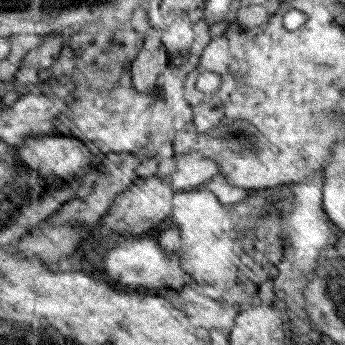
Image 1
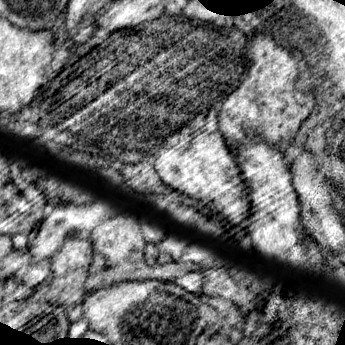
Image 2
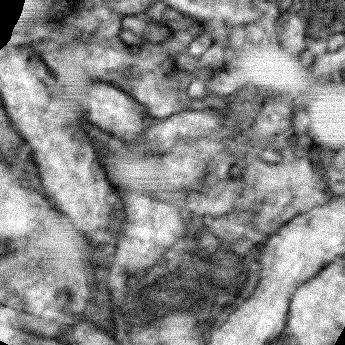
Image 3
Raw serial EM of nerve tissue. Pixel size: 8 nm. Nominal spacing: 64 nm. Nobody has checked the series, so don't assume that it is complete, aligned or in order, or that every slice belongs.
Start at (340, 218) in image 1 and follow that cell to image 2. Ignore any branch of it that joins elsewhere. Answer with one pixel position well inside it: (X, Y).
(17, 61)

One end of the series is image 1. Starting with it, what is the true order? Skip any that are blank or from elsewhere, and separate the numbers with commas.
1, 3, 2

